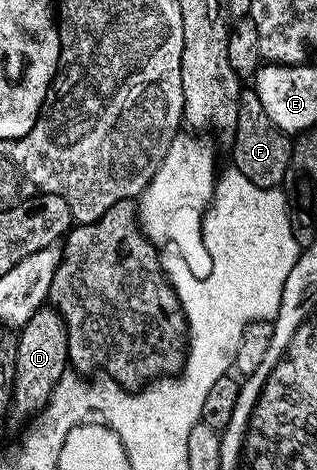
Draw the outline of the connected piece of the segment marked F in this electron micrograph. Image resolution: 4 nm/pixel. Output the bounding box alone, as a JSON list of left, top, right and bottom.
[231,87,292,190]

